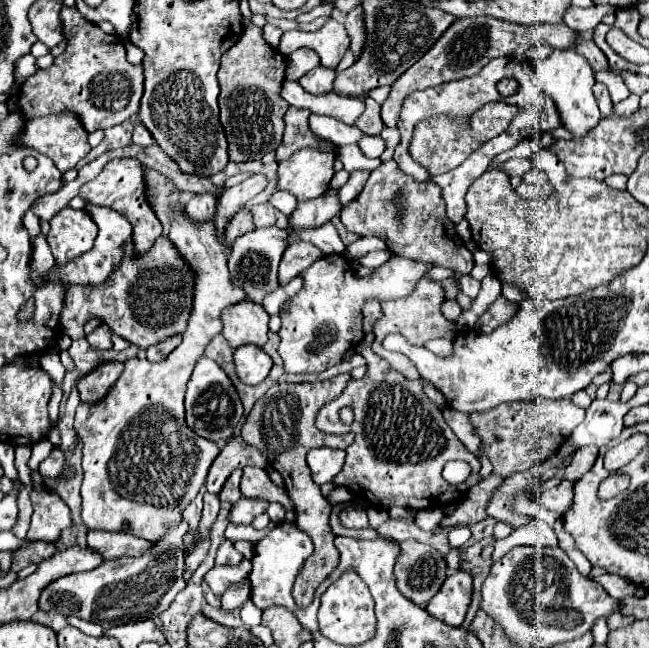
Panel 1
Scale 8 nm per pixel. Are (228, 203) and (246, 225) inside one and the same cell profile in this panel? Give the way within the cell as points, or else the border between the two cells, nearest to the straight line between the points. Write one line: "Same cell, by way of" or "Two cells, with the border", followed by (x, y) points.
Two cells, with the border (226, 244), (226, 226), (229, 224), (229, 221), (231, 221), (231, 219), (233, 219), (233, 217), (242, 208), (244, 208)

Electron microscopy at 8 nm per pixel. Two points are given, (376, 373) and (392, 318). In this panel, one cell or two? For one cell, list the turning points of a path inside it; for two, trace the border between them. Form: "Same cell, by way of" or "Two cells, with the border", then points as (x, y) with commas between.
Two cells, with the border (382, 302), (382, 317), (373, 325), (373, 351), (383, 359), (386, 359), (391, 364), (391, 367), (401, 373), (403, 377), (422, 382)

